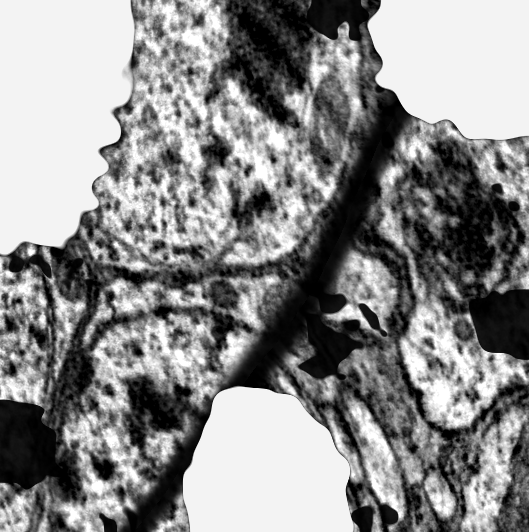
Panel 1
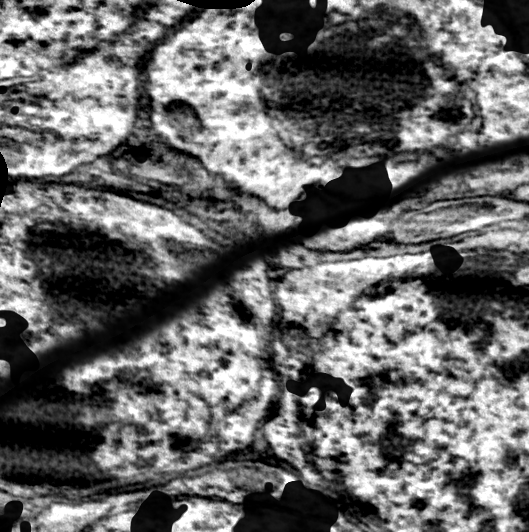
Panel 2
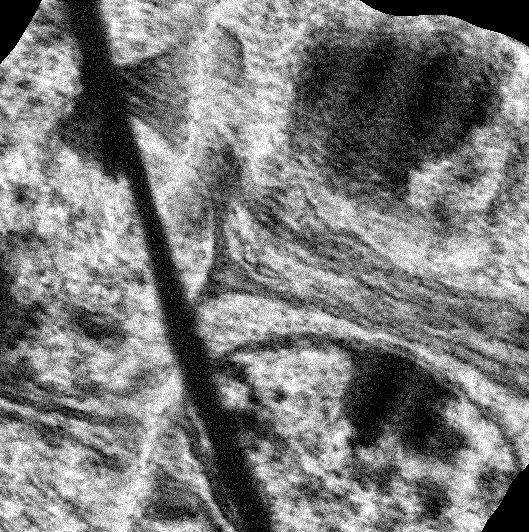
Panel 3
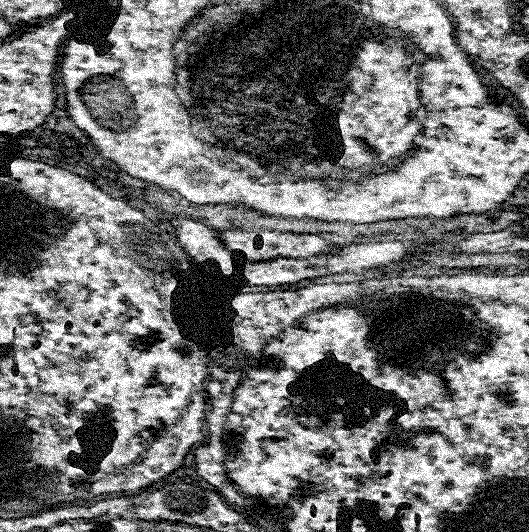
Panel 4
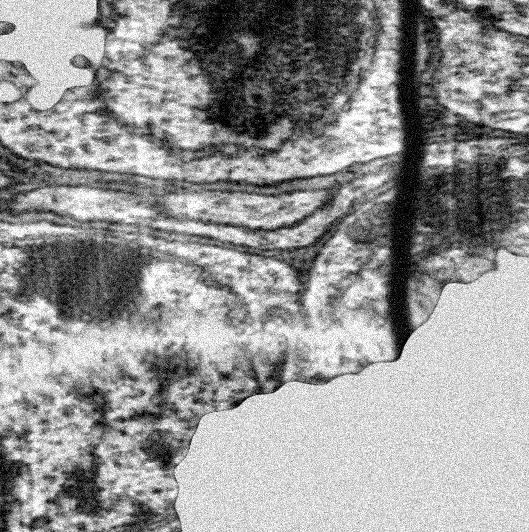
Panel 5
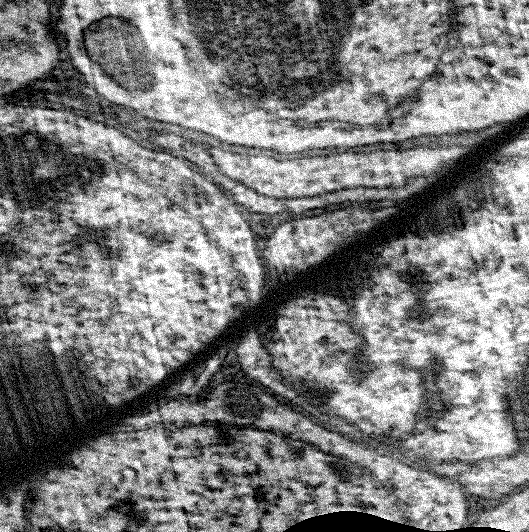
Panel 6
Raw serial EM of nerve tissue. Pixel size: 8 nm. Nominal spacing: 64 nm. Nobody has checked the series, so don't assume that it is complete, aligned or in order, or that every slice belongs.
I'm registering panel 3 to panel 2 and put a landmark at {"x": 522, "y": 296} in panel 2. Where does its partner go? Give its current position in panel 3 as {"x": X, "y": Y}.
{"x": 424, "y": 422}

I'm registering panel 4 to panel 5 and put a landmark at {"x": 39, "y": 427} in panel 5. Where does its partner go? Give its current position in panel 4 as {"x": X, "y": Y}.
{"x": 433, "y": 479}

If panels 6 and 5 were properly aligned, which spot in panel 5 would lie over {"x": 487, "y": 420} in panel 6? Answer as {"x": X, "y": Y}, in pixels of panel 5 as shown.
{"x": 27, "y": 503}

